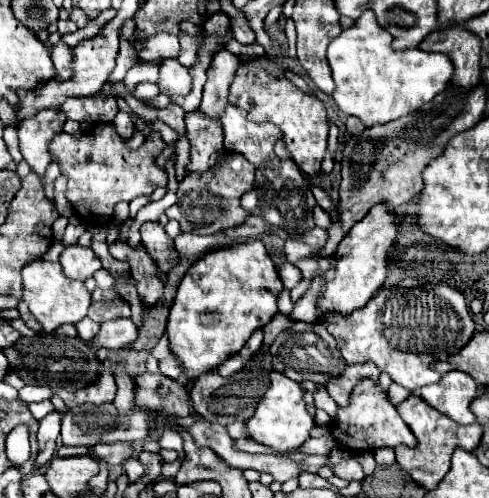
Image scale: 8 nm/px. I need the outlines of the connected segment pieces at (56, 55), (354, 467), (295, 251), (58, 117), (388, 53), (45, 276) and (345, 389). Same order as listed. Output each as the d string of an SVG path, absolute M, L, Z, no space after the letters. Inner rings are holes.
M58 42L56 46L52 46L50 54L52 54L52 62L54 62L56 70L58 70L58 78L56 80L70 80L74 76L70 46L66 46L64 42Z
M348 458L348 460L342 460L338 464L332 464L332 470L334 470L334 476L344 478L348 482L352 482L352 480L358 480L360 482L364 478L362 464L356 458Z
M288 240L284 244L284 252L286 252L286 260L292 262L292 264L302 260L302 258L312 258L312 254L314 254L312 246L308 246L304 242L298 242L298 240Z
M44 108L18 124L20 152L36 174L44 174L46 166L52 162L48 144L62 130L66 120L62 108Z
M372 10L364 12L354 22L354 26L342 30L340 36L330 42L326 58L328 58L330 70L332 70L332 78L336 82L336 88L332 92L332 98L334 98L336 106L344 114L360 118L360 122L366 128L374 126L374 124L386 124L386 122L392 122L392 120L398 120L402 116L408 116L408 114L416 112L424 102L432 100L432 96L444 92L444 88L448 86L448 82L454 74L452 62L444 54L434 54L434 52L430 54L430 52L422 52L418 48L394 50L392 48L392 36L378 26L376 16L374 16Z
M34 260L22 268L22 300L28 304L32 316L42 324L44 332L52 332L62 324L78 324L86 318L90 306L90 292L80 280L68 280L62 274L60 262Z
M372 362L348 365L338 378L330 378L326 382L326 390L328 390L330 398L338 406L344 406L348 402L348 398L350 398L352 388L358 384L358 381L364 378L370 378L374 382L377 382L380 373L380 369Z

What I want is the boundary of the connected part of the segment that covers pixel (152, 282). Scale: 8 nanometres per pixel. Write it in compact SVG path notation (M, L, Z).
M118 240L110 244L110 254L116 260L126 260L130 264L130 272L132 272L132 278L136 280L138 296L140 296L144 308L154 308L162 300L164 284L158 280L156 264L144 252L146 250L142 246L132 250L130 246L126 246L124 242L120 244Z

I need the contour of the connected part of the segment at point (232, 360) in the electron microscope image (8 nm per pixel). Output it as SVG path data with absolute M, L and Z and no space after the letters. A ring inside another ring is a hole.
M258 330L256 334L252 334L252 338L248 340L248 344L238 354L230 356L224 364L218 366L218 374L224 376L224 378L228 378L228 376L234 376L236 372L240 372L240 368L244 368L244 364L260 350L260 346L262 346L262 332Z

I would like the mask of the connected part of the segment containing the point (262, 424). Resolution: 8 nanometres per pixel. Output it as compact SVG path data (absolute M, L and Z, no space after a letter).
M270 372L270 382L272 384L268 392L260 398L254 416L246 422L246 434L250 440L268 446L274 452L286 454L294 448L300 448L310 438L310 430L314 428L314 418L306 410L306 404L302 400L304 390L298 386L298 382L288 380L280 372Z

